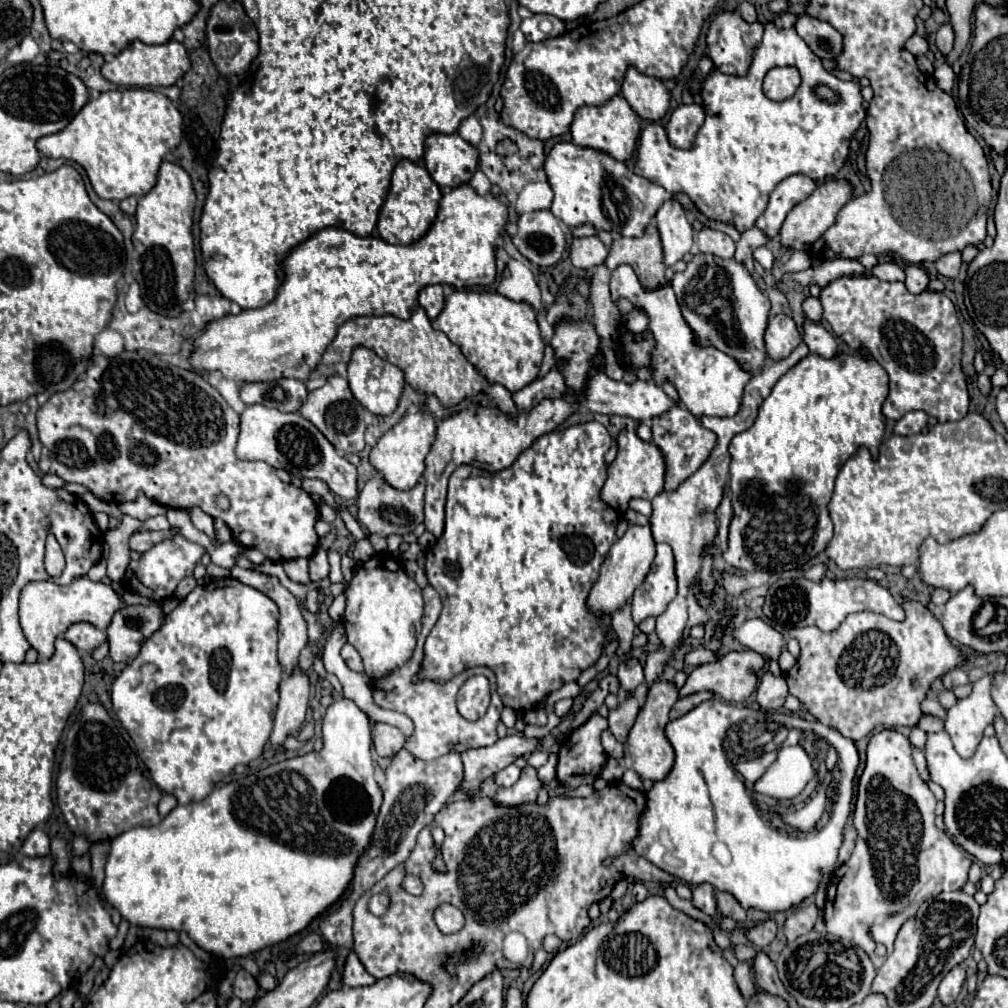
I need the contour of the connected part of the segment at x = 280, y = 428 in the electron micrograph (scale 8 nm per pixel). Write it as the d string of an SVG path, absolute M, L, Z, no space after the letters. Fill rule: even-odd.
M247 405L241 413L241 433L237 443L237 457L247 461L265 461L275 469L285 469L293 477L323 479L329 489L343 497L357 497L357 469L341 457L323 433L299 413L281 413L263 405Z

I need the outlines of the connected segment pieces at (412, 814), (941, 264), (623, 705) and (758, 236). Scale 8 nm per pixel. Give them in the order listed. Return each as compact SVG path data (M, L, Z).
M401 749L385 769L387 781L383 785L383 805L377 817L377 827L371 839L371 847L359 857L355 877L351 881L351 891L347 891L347 897L339 903L339 907L327 915L321 921L321 933L325 941L329 941L335 947L353 947L353 905L357 899L367 893L379 879L383 879L391 869L395 869L399 863L407 861L409 853L415 847L415 839L423 827L427 827L433 817L439 813L439 809L445 805L445 801L455 793L459 787L459 781L463 777L461 757L457 753L443 755L435 761L419 761L405 749Z
M953 251L953 253L947 253L945 257L939 257L935 261L935 267L941 275L955 279L959 273L959 267L961 267L961 251Z
M629 693L629 697L623 697L623 701L619 703L617 709L609 711L609 717L607 717L609 731L615 735L617 741L621 741L621 743L627 741L627 733L633 725L637 711L639 711L639 701L635 699L633 693Z
M753 227L753 229L745 231L745 233L741 235L739 243L737 243L735 259L737 259L737 261L741 261L741 263L745 263L751 275L755 275L755 269L753 269L753 257L751 257L751 253L753 253L753 249L763 247L767 241L769 241L769 237L765 237L765 233L761 233L761 229Z

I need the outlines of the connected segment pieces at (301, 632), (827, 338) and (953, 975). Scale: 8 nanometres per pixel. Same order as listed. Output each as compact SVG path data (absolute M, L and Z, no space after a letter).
M233 567L231 577L251 585L259 591L263 591L267 597L271 597L279 611L279 663L283 665L285 673L291 673L299 661L301 649L307 645L307 623L299 611L297 599L279 583L277 577L271 577L261 571L251 571L251 569L241 569Z
M805 319L801 327L801 337L811 353L817 353L821 357L833 357L837 353L837 341L833 339L833 335L811 319Z
M957 965L945 975L945 979L939 985L941 1003L943 1005L951 1005L959 997L961 989L963 989L963 983L965 983L965 969L961 965Z

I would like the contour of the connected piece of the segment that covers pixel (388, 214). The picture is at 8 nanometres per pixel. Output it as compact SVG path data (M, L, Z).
M409 159L399 161L395 171L393 171L387 201L379 213L379 221L377 221L379 235L387 243L395 243L395 245L409 245L409 243L417 241L433 223L439 201L441 201L441 189L429 177L429 171L423 165L413 163Z

